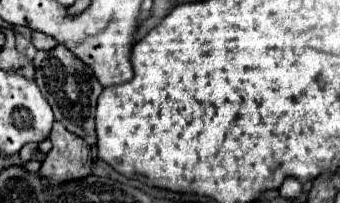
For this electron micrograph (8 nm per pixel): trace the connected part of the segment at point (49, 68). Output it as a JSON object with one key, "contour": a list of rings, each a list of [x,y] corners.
{"contour":[[[61,44],[49,52],[37,52],[33,64],[35,64],[35,82],[41,90],[41,94],[45,96],[45,100],[51,104],[51,108],[55,112],[55,120],[59,120],[65,126],[65,130],[81,136],[89,146],[95,146],[95,142],[97,142],[95,104],[103,90],[103,86],[97,82],[95,74],[81,60],[77,60],[73,54],[69,54],[69,50],[65,50],[65,46],[61,46]]]}

